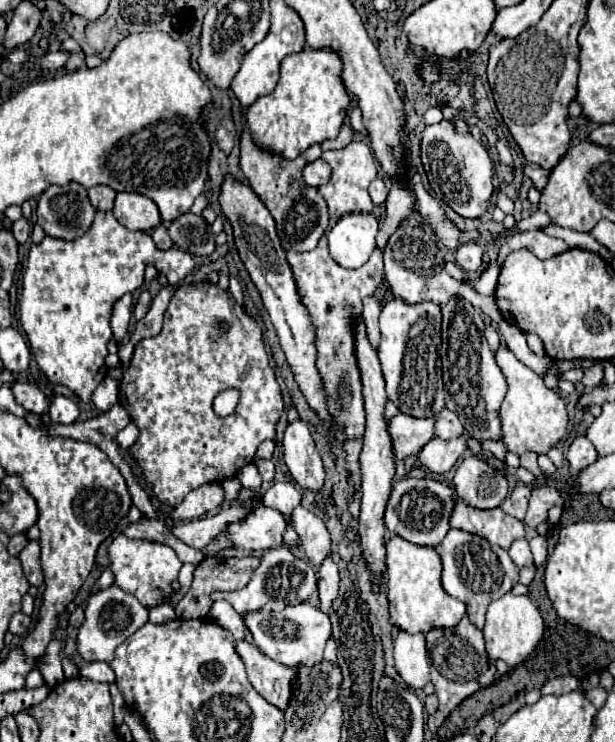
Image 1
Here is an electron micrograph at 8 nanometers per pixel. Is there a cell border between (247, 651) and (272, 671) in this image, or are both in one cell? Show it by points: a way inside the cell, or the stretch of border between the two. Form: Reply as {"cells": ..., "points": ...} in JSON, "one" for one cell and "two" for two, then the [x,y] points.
{"cells":"one","points":[[260,661]]}

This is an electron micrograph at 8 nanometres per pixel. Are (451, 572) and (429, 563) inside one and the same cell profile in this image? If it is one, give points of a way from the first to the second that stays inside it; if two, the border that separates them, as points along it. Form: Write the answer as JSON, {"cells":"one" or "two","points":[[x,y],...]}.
{"cells":"two","points":[[437,549],[439,557],[442,559],[442,588],[452,598],[456,598],[456,600],[462,601],[464,602],[464,604],[466,604],[465,615]]}

